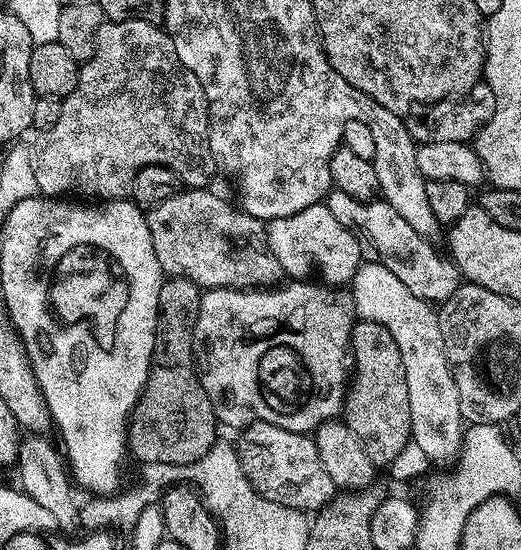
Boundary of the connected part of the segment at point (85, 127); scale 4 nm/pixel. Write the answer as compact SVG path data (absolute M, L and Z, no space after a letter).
M103 20L98 32L96 52L92 55L92 59L81 62L76 87L67 97L61 98L61 103L62 110L60 111L60 119L56 119L56 127L45 130L41 134L42 142L36 147L33 146L32 149L36 187L38 193L43 197L62 199L69 195L74 199L97 199L99 202L117 201L129 194L130 184L136 171L140 171L140 167L148 167L149 165L168 167L176 174L183 186L191 189L207 188L211 184L210 180L216 177L214 156L210 150L210 116L208 115L208 103L204 95L204 87L200 87L200 79L196 79L196 75L192 75L192 71L188 71L188 67L184 67L184 63L180 63L180 55L176 55L176 47L165 28L147 21Z

